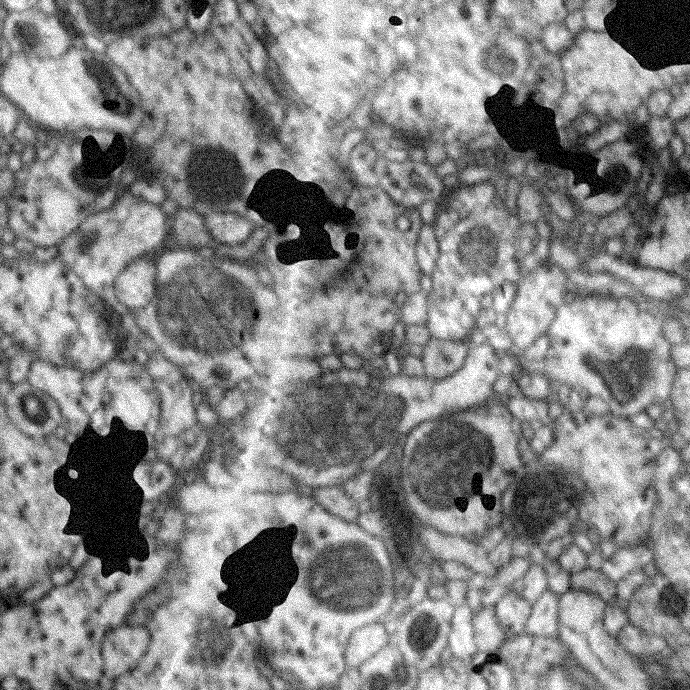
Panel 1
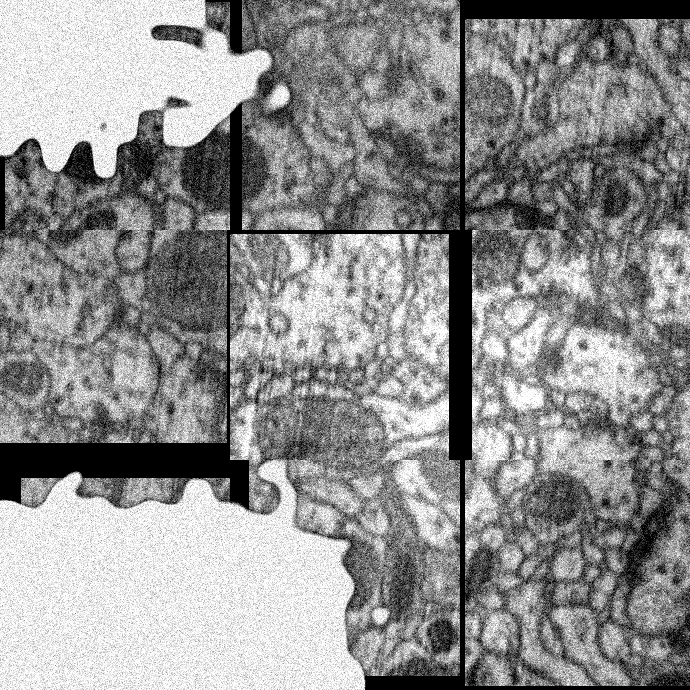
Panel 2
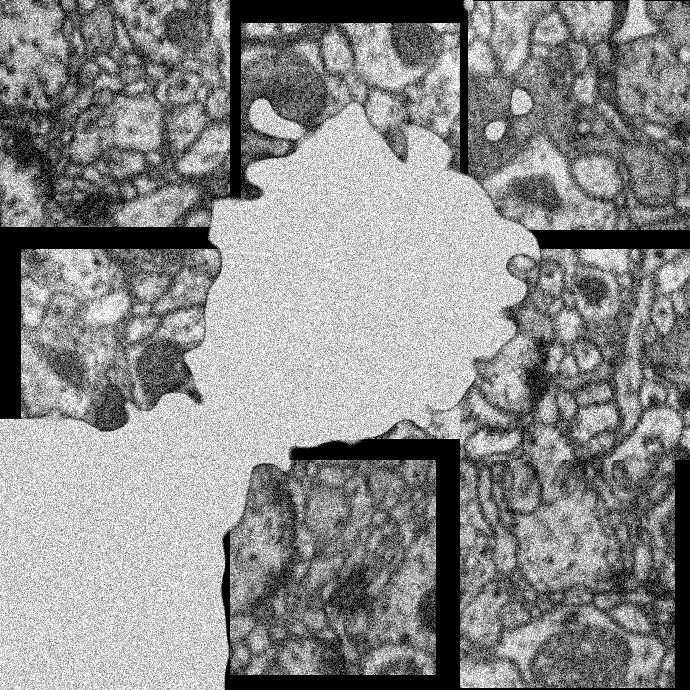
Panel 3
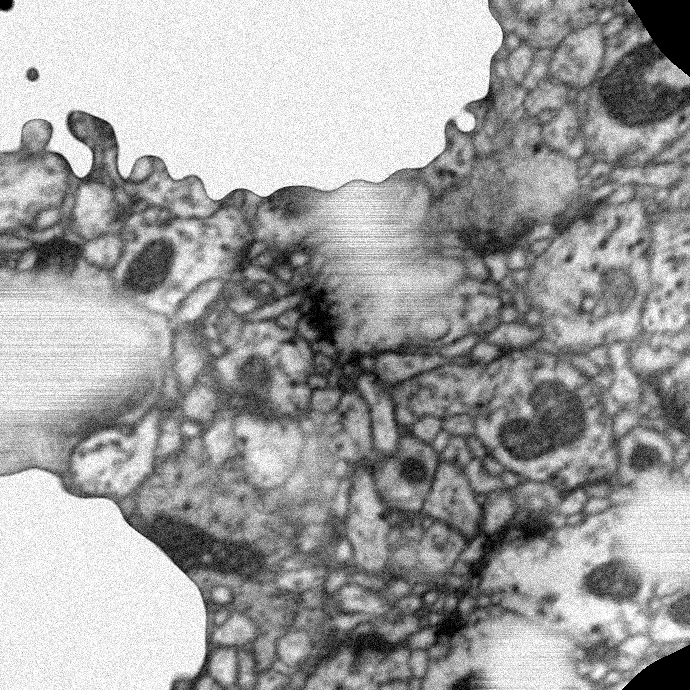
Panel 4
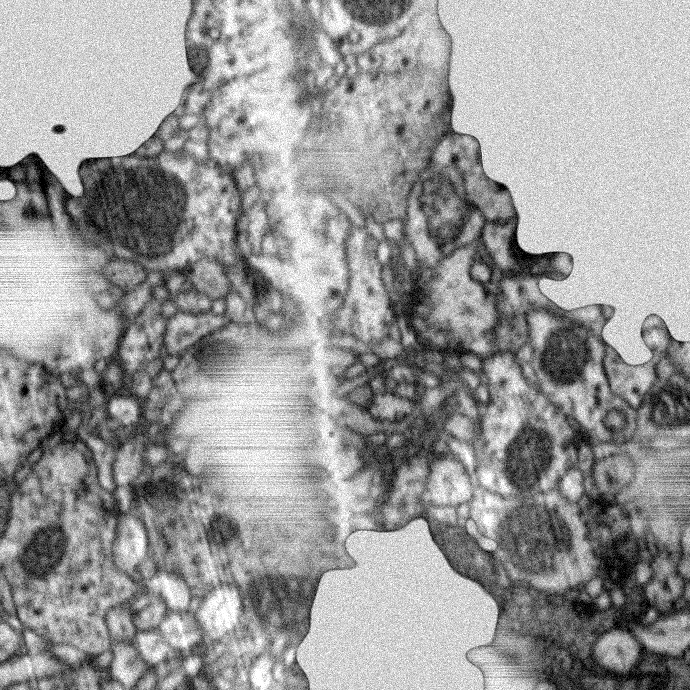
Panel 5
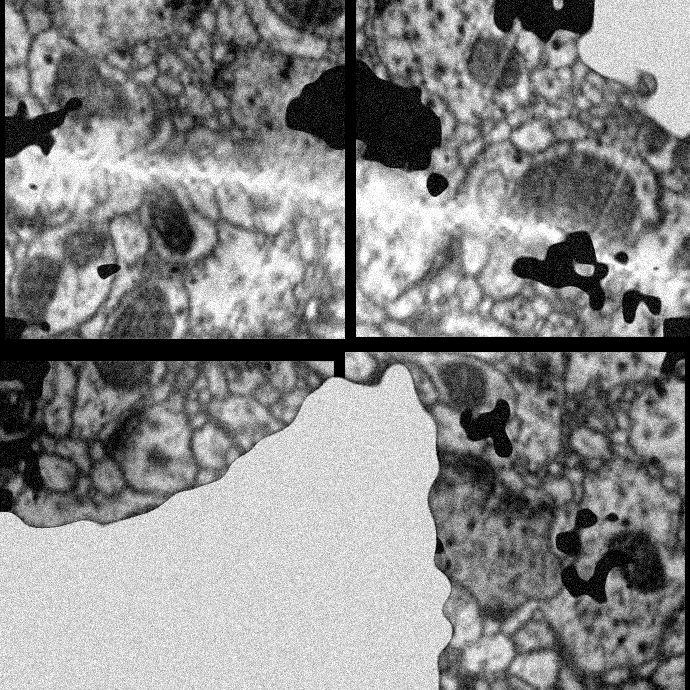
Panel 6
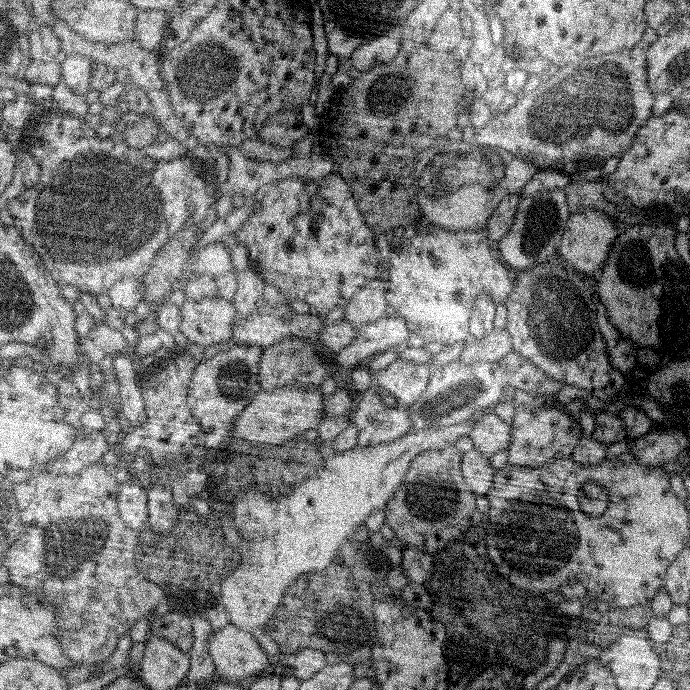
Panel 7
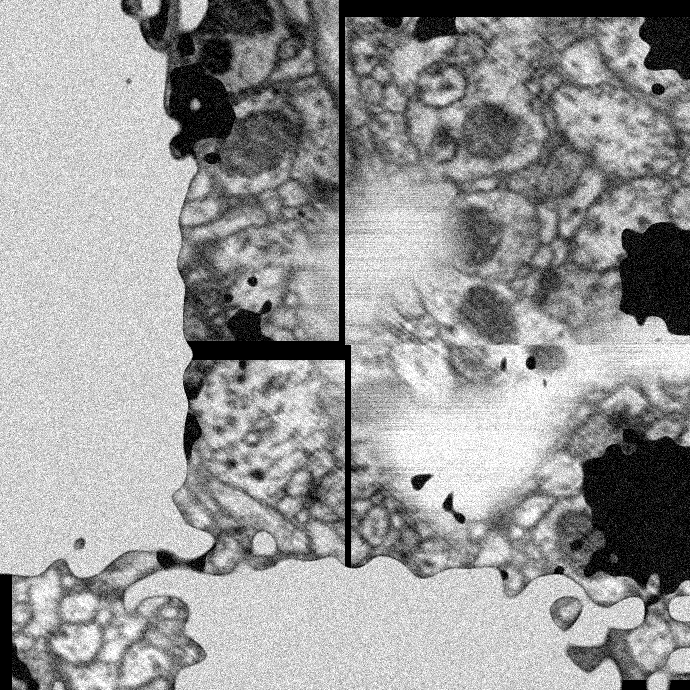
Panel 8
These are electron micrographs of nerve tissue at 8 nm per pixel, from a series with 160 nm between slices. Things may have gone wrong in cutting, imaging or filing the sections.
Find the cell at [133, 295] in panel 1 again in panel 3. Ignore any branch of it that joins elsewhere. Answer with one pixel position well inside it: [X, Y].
[335, 52]

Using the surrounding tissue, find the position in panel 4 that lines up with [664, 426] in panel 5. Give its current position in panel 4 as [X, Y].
[102, 127]

